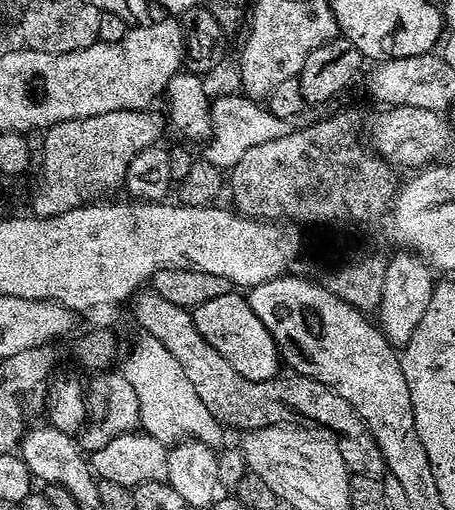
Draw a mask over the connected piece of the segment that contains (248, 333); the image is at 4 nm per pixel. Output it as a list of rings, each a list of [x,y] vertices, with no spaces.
[[[236,290],[227,292],[222,294],[222,298],[210,298],[210,302],[199,304],[197,308],[191,309],[191,314],[194,326],[198,326],[198,334],[202,334],[206,338],[206,342],[210,342],[210,346],[214,346],[214,350],[218,350],[218,354],[222,354],[222,358],[226,358],[226,362],[230,362],[230,366],[234,366],[234,370],[238,370],[238,374],[242,374],[242,378],[262,382],[277,379],[281,375],[282,361],[278,346],[274,342],[270,330],[266,330],[266,326],[262,326],[262,318],[258,318],[258,314],[254,314],[254,310],[250,310],[247,295]]]

